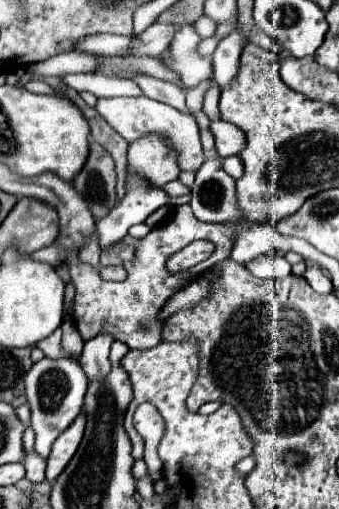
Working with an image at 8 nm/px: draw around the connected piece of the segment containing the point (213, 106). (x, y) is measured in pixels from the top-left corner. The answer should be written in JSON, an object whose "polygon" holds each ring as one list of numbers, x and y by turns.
{"polygon":[[213,85,211,89,207,89,207,93,205,93,203,113,205,113,211,121,219,121,219,119,221,119,221,117,219,117,219,95,221,95,221,91,219,91,217,85]]}

